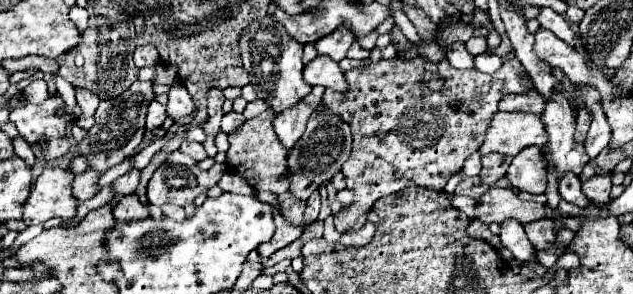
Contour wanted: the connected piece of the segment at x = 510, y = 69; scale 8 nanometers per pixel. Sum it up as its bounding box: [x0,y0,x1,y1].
[315,55,527,233]

